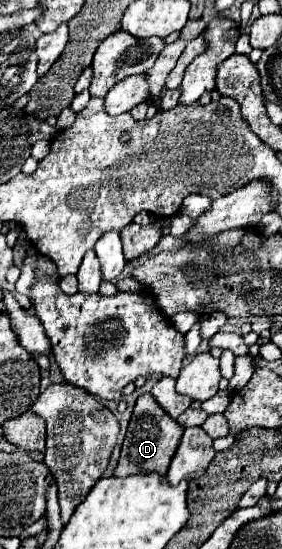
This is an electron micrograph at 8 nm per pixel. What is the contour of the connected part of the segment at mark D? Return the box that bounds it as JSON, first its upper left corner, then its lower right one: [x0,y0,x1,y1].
[115,393,185,477]

